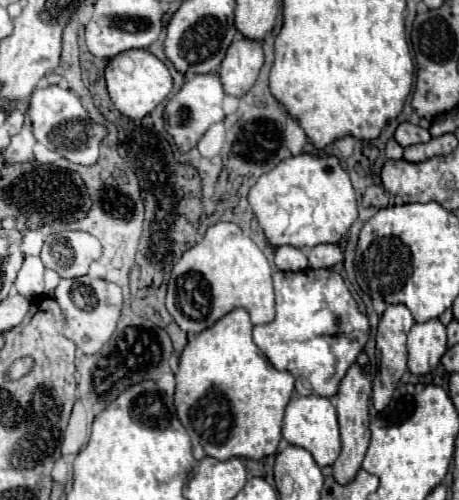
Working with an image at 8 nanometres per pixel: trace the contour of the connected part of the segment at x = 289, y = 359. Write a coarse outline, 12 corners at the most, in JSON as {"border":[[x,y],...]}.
{"border":[[273,274],[253,328],[301,396],[335,396],[369,338],[341,274]]}

